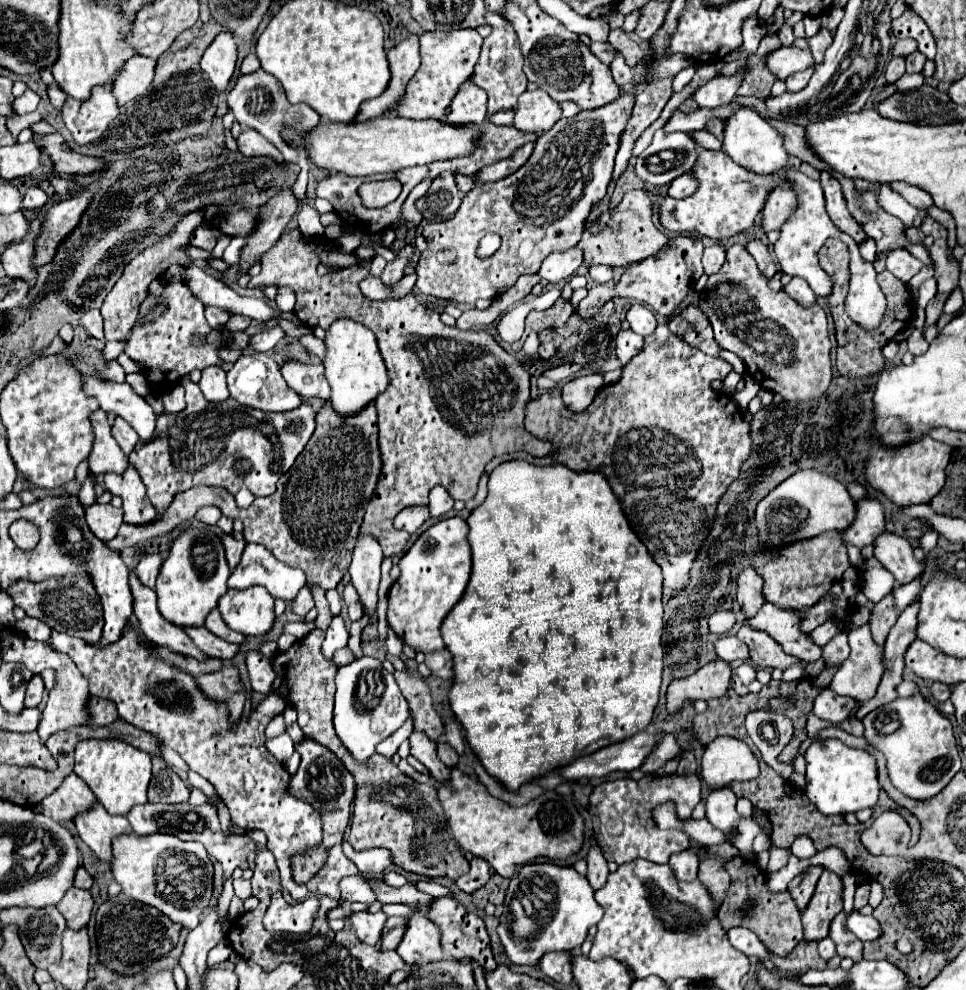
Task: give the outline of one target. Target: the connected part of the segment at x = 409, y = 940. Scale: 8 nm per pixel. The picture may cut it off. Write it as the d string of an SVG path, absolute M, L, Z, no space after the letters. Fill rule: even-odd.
M413 912L409 918L409 928L405 928L405 936L397 946L397 954L401 954L409 966L443 960L439 930L423 912Z

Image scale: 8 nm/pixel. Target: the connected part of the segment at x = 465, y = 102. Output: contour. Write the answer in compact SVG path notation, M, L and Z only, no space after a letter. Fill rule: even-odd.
M471 76L471 80L465 80L465 84L461 84L461 88L457 90L457 96L449 106L449 114L445 120L455 124L473 122L481 126L485 118L487 118L487 96L483 88L477 88L477 84L473 84Z

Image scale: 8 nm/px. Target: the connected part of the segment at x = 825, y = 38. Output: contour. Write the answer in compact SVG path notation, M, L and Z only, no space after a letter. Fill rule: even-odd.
M819 30L813 38L807 38L807 44L813 52L813 58L817 64L823 64L823 58L825 58L825 50L831 46L833 42L833 36L829 30Z

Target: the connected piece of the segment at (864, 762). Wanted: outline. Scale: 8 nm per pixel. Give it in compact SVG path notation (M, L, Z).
M825 738L815 740L807 748L805 762L807 762L805 794L823 814L847 814L863 808L873 808L877 804L881 786L877 782L875 758L869 756L867 752L849 748L837 738Z

